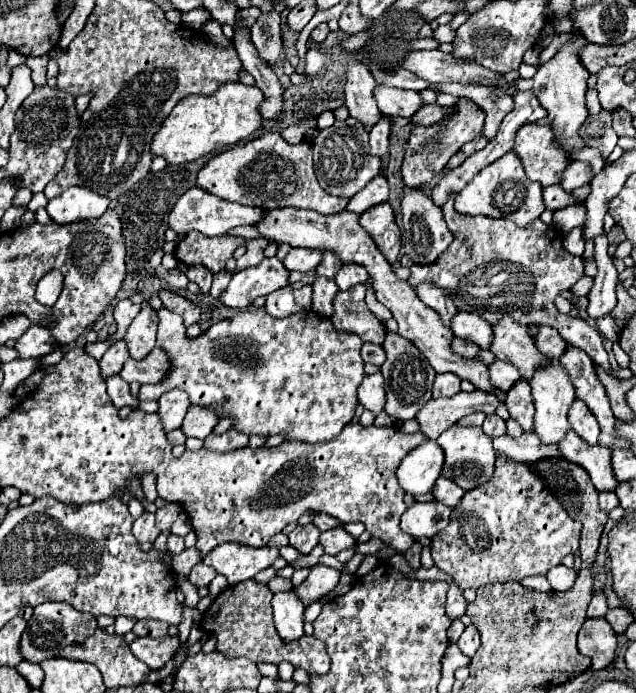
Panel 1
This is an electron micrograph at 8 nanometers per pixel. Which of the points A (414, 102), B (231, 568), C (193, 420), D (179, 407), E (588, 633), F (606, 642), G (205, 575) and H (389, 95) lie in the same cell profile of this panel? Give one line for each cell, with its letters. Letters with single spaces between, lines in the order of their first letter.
A H
B
C
D
E F
G

